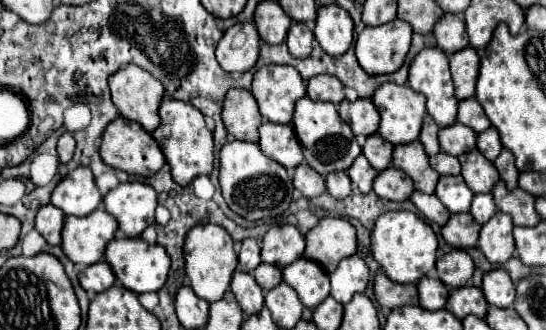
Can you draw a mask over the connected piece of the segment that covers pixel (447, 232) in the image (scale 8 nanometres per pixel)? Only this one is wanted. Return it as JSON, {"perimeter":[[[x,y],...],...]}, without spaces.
{"perimeter":[[[455,213],[443,225],[441,235],[455,249],[461,249],[465,245],[475,247],[477,237],[479,237],[479,229],[481,229],[481,225],[471,217],[471,213]]]}

